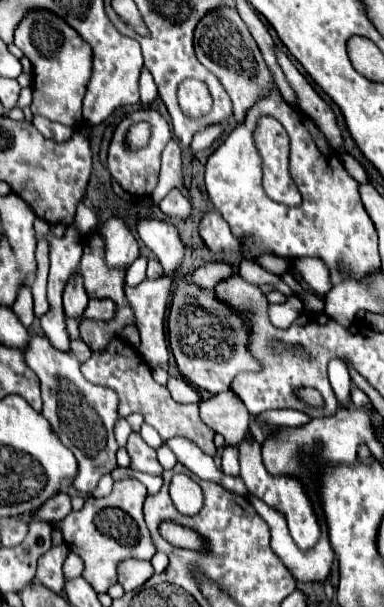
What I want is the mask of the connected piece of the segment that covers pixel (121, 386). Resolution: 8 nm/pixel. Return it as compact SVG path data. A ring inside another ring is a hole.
M114 336L104 350L92 352L92 356L86 362L82 362L80 370L82 370L84 378L90 380L92 384L112 388L118 394L118 400L120 400L118 416L120 418L126 418L126 416L138 412L138 414L144 416L144 422L150 424L160 434L162 440L182 436L182 438L192 440L202 452L214 456L214 452L216 452L216 446L214 446L214 440L212 440L214 432L200 420L198 404L180 404L180 402L176 402L170 396L168 388L158 384L152 378L150 366L142 360L142 356L138 356L136 348L132 348L120 336Z

